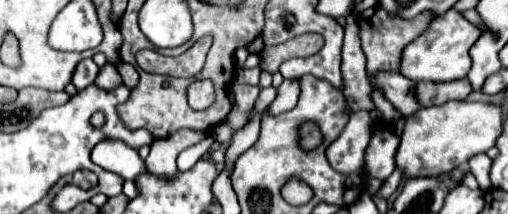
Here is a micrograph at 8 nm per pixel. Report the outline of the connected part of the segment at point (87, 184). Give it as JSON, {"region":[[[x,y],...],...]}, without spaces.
{"region":[[[77,170],[76,172],[70,175],[71,179],[74,179],[72,180],[74,182],[71,184],[77,185],[84,190],[90,190],[98,184],[97,175],[89,170]]]}

